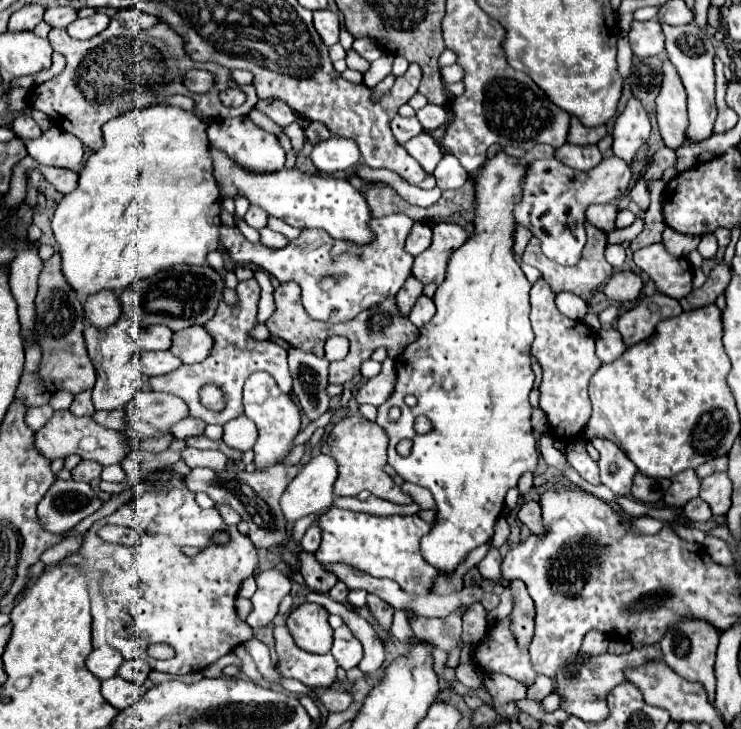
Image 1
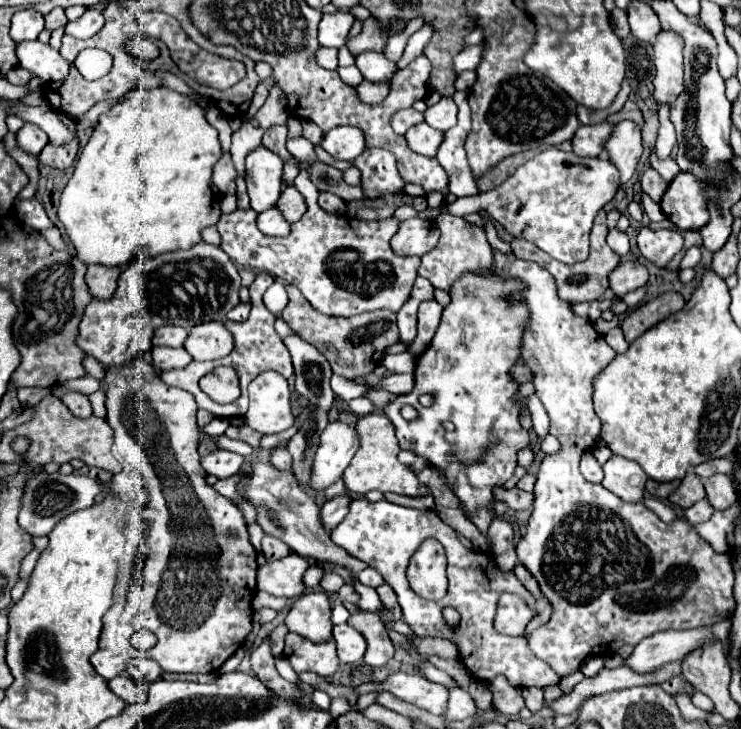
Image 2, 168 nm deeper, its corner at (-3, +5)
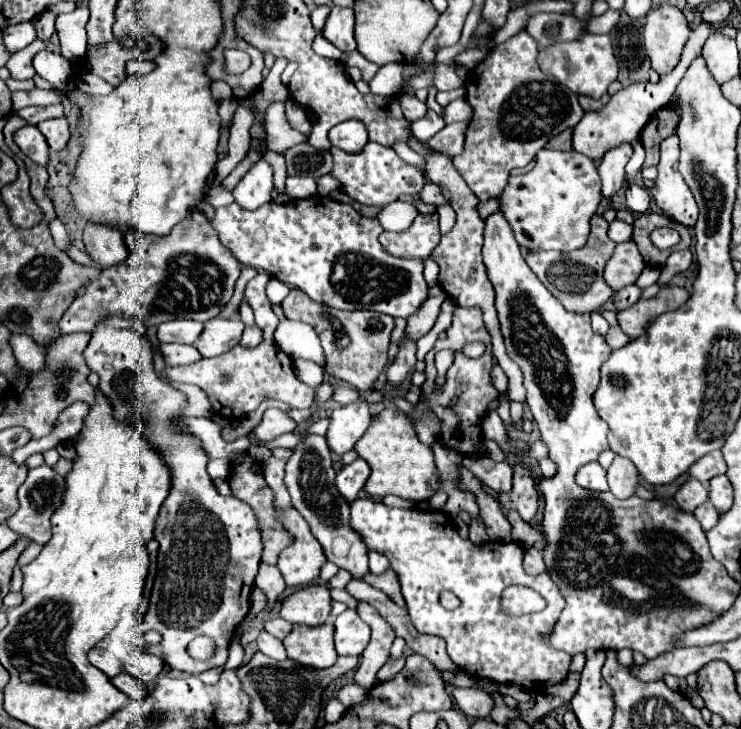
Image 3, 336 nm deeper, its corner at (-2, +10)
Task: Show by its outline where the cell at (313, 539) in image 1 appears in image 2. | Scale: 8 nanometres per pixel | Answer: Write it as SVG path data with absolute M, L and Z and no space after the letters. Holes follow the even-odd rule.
M349 495L335 497L321 507L321 523L325 529L333 529L343 521L343 517L347 515L347 509L349 509L349 501L351 501Z

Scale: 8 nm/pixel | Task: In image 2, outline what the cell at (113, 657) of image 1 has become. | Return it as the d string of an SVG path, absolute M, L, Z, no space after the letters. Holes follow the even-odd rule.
M107 649L95 651L93 657L91 657L91 665L93 665L95 671L97 671L103 679L107 679L107 681L109 681L111 677L117 677L117 675L125 673L125 667L127 667L127 663L125 663L121 657L113 655L113 653L107 651Z

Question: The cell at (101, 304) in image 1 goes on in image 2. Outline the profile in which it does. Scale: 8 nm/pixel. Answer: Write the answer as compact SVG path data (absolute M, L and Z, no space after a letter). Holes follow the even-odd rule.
M89 265L85 281L87 281L91 297L99 299L99 301L113 297L119 273L121 273L121 269L103 269L101 265Z

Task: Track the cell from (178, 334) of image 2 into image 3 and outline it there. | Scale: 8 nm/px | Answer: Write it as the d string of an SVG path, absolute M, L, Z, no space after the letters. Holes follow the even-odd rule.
M174 320L158 326L160 342L178 342L178 344L194 344L202 334L204 324L194 320Z

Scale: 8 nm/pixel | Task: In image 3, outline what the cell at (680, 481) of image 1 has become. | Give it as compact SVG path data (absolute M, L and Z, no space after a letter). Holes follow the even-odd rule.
M690 478L690 480L676 492L674 500L678 502L678 506L680 506L684 512L694 512L700 504L704 504L704 502L708 500L708 488L706 488L702 482Z

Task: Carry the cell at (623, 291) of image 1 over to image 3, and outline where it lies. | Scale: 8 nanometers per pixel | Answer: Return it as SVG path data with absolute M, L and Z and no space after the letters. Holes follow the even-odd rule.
M624 242L616 246L612 258L608 260L604 268L604 280L614 292L618 292L620 288L634 284L642 270L644 270L644 260L636 250L636 244Z

